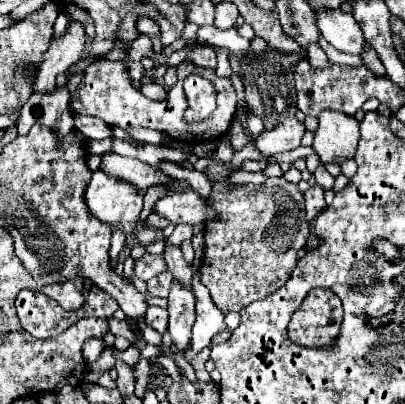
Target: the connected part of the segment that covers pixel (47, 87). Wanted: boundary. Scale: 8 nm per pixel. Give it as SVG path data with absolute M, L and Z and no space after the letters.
M79 22L69 24L69 30L63 38L53 40L49 50L43 54L41 64L35 70L31 82L33 92L49 94L55 90L55 80L59 72L65 72L69 66L85 58L85 28Z

